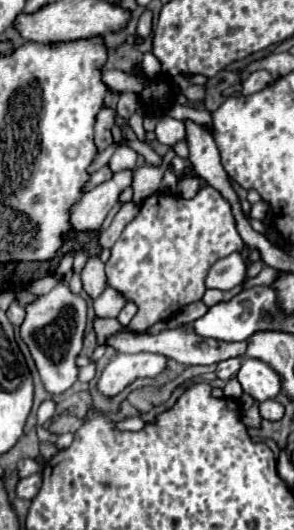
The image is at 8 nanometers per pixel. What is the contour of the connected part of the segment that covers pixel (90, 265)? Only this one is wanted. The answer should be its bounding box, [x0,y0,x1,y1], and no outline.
[81,255,105,299]

